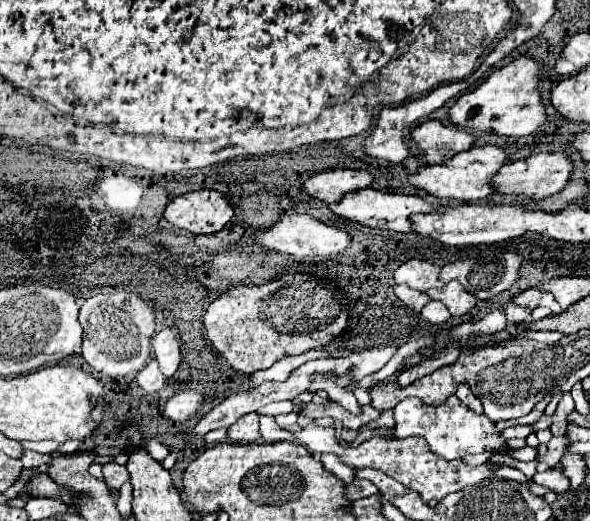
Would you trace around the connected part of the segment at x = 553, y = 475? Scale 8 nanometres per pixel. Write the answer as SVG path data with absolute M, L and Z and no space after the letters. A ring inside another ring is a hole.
M549 468L549 470L545 470L545 472L535 474L535 476L533 476L533 482L539 484L539 486L545 486L545 488L549 488L549 490L555 490L557 494L569 490L569 480L567 480L561 472L557 472L555 468Z

